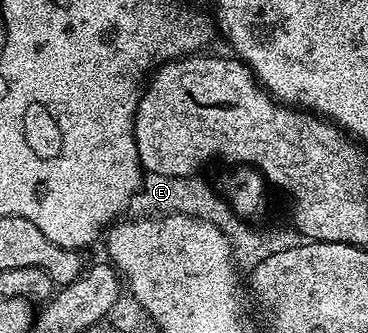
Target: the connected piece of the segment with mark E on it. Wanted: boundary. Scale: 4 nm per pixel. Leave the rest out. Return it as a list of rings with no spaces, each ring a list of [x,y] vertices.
[[[133,132],[130,146],[136,148],[136,184],[134,194],[129,194],[126,203],[120,204],[117,212],[107,215],[107,225],[124,228],[124,224],[160,224],[160,220],[196,220],[196,224],[208,224],[224,236],[228,244],[228,260],[232,263],[232,276],[242,282],[251,275],[260,262],[270,258],[294,243],[297,243],[297,231],[290,224],[272,230],[258,230],[241,216],[237,215],[229,203],[220,197],[201,179],[186,172],[156,172],[144,167],[144,156],[140,156],[138,134]]]

